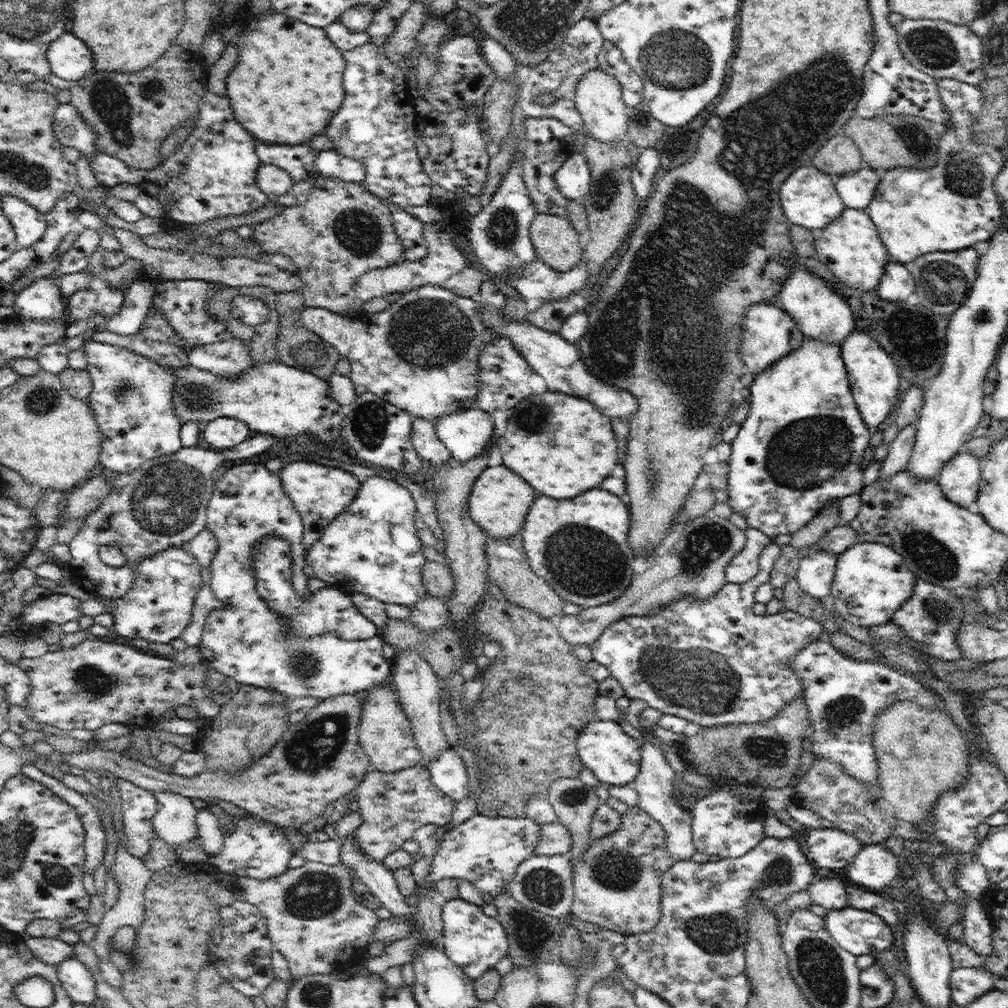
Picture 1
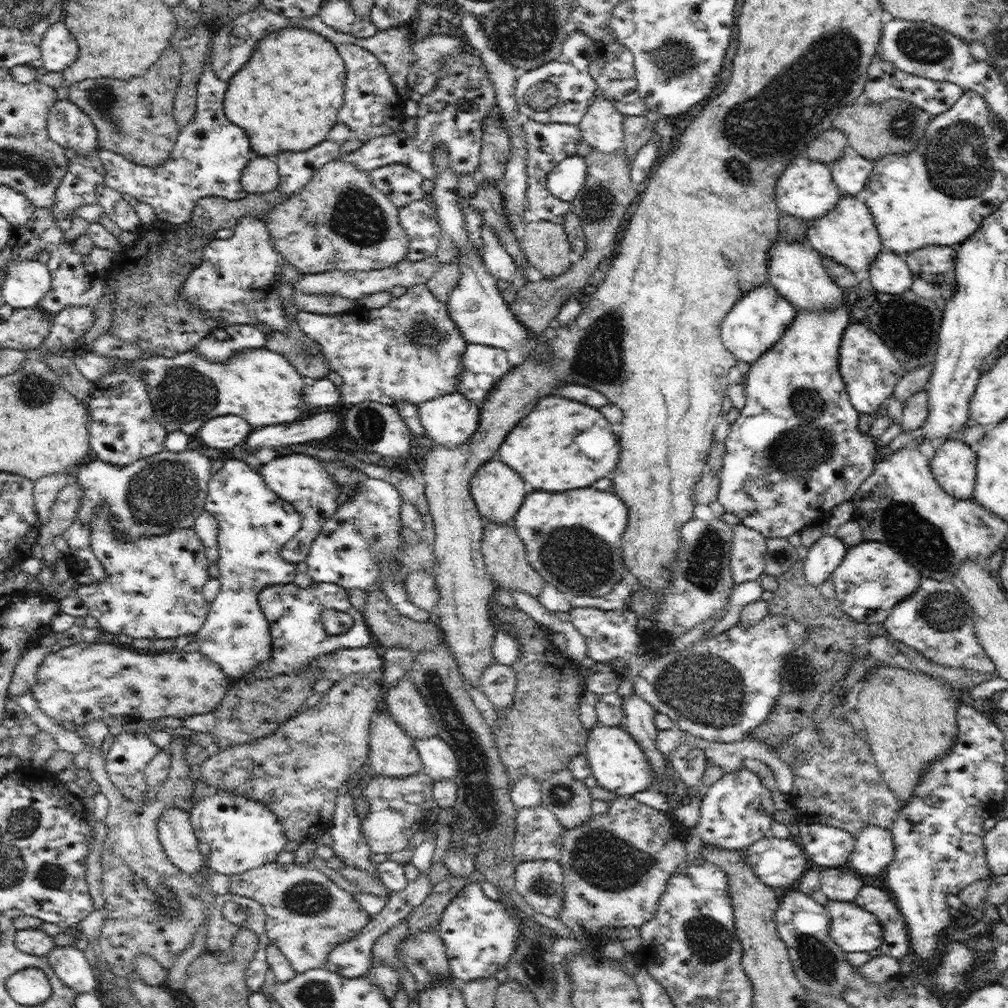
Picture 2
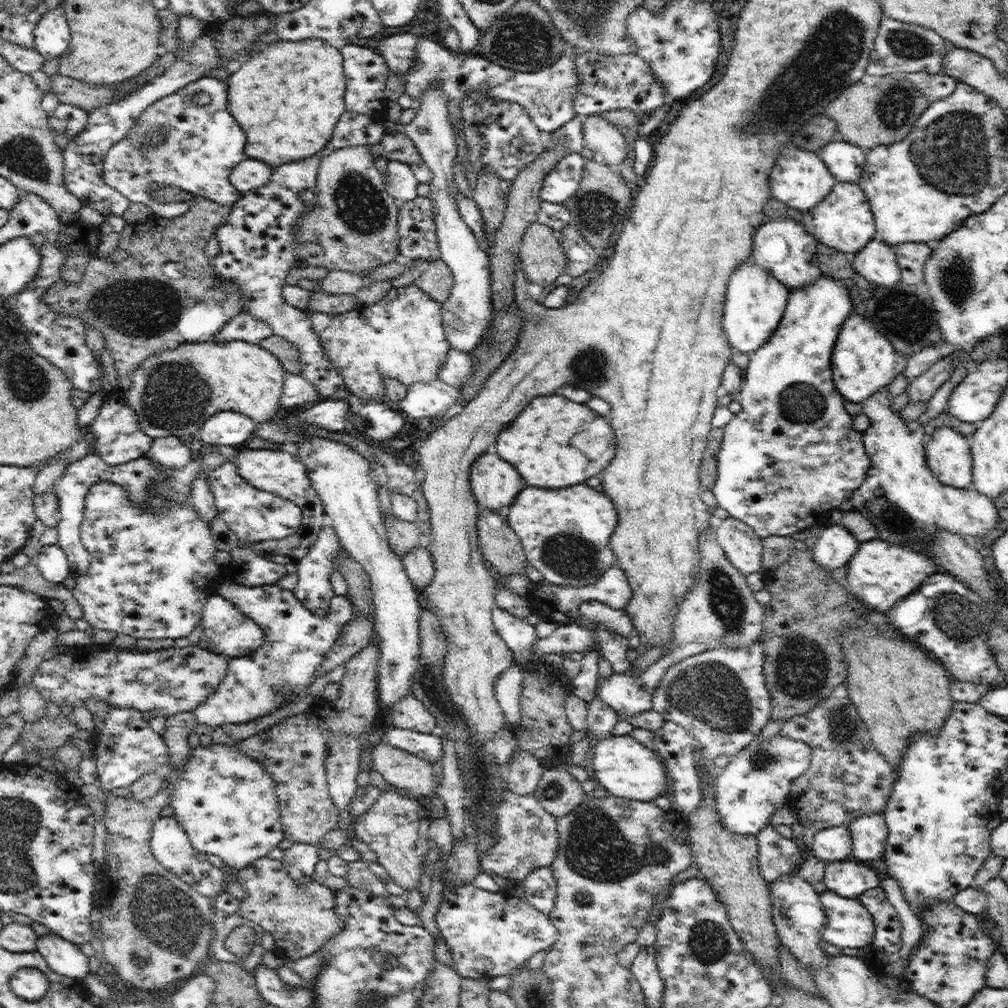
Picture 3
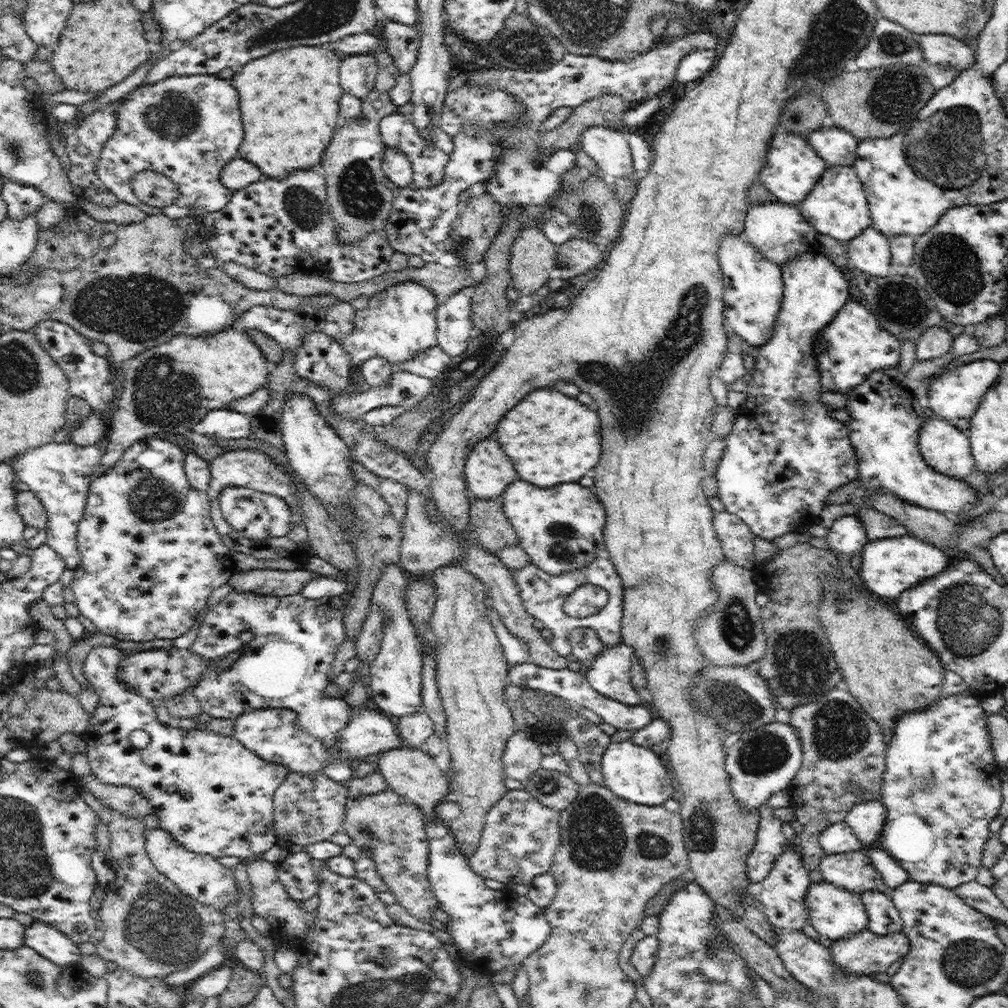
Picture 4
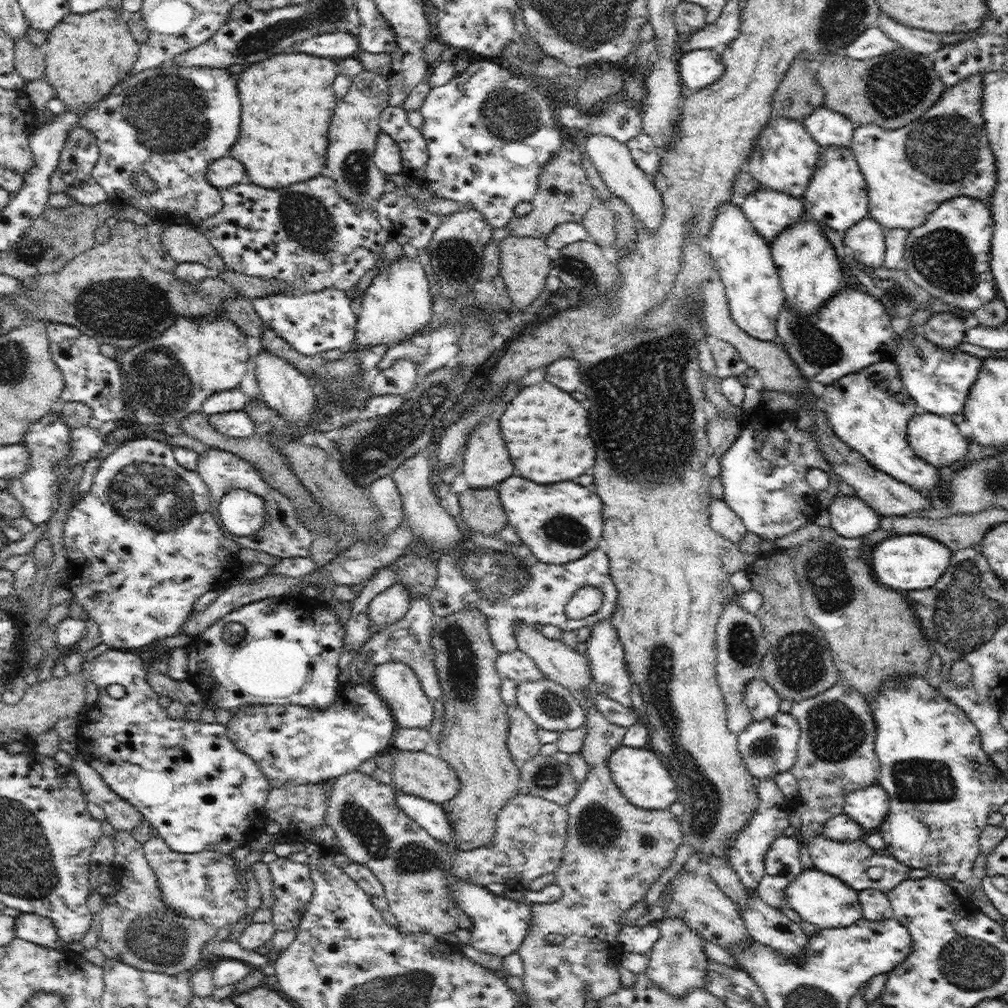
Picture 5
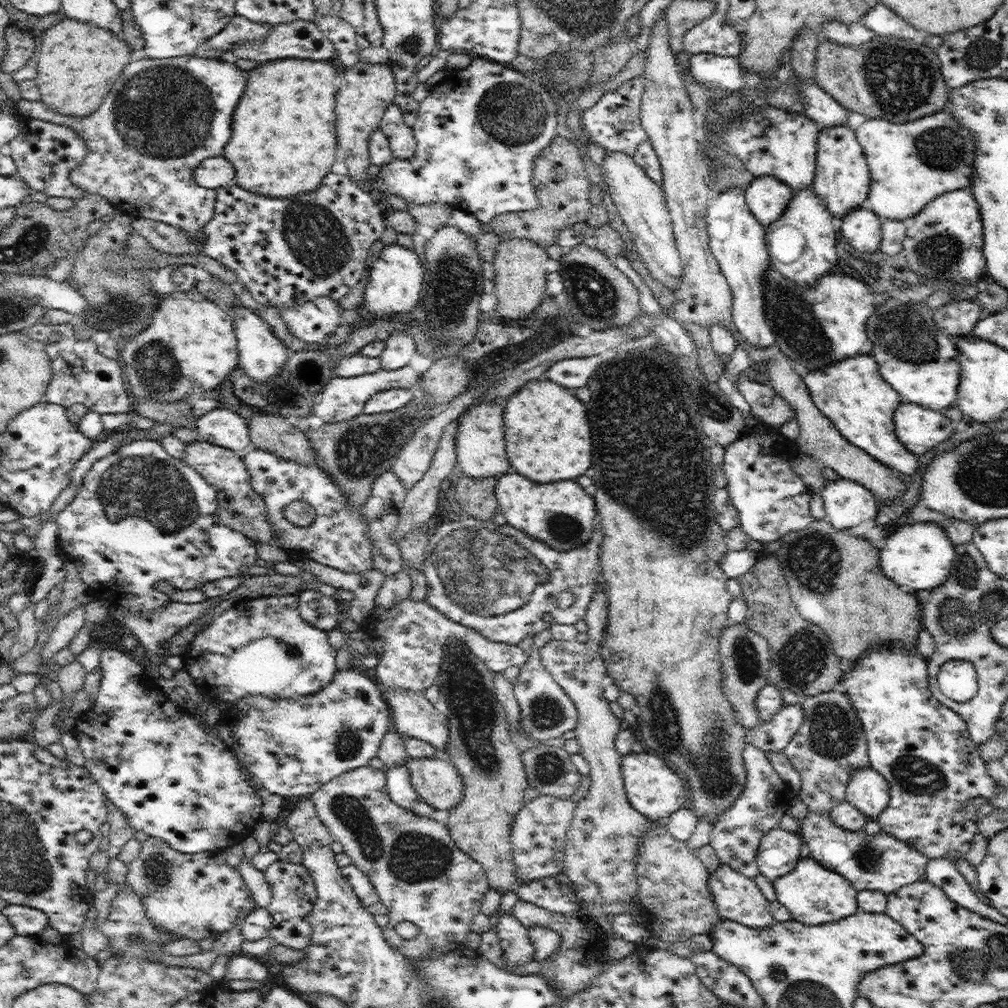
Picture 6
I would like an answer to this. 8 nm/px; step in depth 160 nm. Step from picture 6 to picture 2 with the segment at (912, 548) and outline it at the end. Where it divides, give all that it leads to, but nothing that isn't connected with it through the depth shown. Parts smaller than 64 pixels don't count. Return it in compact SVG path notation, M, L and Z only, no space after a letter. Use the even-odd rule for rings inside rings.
M862 541L860 544L847 548L843 561L840 566L833 572L833 584L835 588L835 601L839 608L846 614L849 614L858 622L866 622L869 626L883 622L888 618L892 609L900 602L909 597L917 588L922 578L920 572L906 562L894 548L878 541Z

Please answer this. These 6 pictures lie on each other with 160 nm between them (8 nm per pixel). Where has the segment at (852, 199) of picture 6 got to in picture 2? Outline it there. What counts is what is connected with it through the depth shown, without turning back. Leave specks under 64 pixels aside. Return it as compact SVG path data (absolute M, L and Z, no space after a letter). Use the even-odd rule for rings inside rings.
M842 194L836 206L820 219L808 221L806 243L811 245L822 257L833 259L848 269L869 272L874 259L884 251L872 213L866 203L857 196Z

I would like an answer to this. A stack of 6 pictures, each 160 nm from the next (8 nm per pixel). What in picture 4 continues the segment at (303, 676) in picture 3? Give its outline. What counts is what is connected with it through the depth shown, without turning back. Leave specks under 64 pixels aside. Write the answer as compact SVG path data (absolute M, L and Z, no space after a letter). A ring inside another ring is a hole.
M232 591L206 610L190 649L209 666L193 688L203 712L213 718L235 719L254 710L293 710L302 716L306 733L328 745L334 762L326 764L323 773L331 782L347 788L349 780L355 777L355 765L348 762L346 754L338 752L334 743L340 739L342 728L350 723L352 708L344 698L324 694L324 688L330 683L335 654L347 638L343 623L345 601L345 596L312 600L301 592L279 597ZM244 631L253 634L250 642L239 639ZM233 652L239 652L234 666L229 670L215 670L219 658Z

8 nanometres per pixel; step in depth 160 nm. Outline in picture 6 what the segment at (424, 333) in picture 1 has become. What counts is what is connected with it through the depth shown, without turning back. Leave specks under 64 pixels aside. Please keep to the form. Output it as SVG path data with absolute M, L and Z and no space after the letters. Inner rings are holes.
M384 245L376 261L369 268L370 276L364 293L364 304L376 317L414 311L424 278L424 268L420 258L406 247Z

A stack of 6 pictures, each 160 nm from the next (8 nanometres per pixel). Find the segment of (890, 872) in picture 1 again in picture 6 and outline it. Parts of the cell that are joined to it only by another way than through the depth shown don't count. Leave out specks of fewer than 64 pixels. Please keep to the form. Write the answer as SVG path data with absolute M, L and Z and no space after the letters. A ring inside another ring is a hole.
M871 767L852 773L845 800L867 818L877 818L889 804L888 781Z

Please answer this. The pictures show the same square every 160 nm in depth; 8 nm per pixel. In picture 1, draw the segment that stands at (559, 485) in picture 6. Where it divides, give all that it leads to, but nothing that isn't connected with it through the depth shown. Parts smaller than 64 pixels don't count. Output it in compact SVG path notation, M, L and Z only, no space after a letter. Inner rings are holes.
M600 488L586 490L586 494L580 494L572 500L554 500L548 496L538 496L526 515L519 535L534 574L543 578L564 600L583 608L594 607L622 596L633 579L635 573L632 563L635 554L627 539L630 517L627 501L620 500L615 494L608 494Z

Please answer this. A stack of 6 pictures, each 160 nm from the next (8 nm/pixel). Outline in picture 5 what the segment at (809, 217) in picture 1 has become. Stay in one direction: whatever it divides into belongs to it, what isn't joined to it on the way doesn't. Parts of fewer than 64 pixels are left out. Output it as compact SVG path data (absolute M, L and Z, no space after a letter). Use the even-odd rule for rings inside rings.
M773 112L771 119L759 134L743 169L748 171L761 185L800 199L808 188L823 149L807 133L802 122L790 120Z

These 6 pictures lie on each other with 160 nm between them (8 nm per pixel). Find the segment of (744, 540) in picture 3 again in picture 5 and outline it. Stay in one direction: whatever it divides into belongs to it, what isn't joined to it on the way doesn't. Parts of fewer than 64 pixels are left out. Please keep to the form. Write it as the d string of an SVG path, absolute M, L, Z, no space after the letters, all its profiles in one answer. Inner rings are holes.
M713 498L710 503L710 527L720 536L738 544L747 533L741 518L723 499Z

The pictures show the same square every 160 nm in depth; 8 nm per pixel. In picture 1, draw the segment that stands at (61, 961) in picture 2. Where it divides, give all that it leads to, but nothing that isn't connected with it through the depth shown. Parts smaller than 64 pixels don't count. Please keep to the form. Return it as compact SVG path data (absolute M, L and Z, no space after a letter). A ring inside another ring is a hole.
M76 956L59 962L57 975L72 1003L92 1005L98 1003L96 983L92 972Z

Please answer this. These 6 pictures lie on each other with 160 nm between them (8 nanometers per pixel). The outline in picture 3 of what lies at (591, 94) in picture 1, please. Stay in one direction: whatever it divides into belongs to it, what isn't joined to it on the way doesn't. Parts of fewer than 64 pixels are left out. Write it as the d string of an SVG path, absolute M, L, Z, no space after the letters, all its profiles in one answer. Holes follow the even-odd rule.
M600 114L588 115L583 124L586 146L607 165L618 168L627 157L628 147L623 134Z

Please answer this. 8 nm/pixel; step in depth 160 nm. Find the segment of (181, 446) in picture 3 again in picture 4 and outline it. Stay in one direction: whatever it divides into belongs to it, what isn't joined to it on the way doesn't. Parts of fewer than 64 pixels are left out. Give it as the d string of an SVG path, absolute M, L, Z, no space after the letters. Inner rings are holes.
M144 437L131 444L122 453L122 458L119 458L118 462L115 462L102 476L90 481L84 514L80 518L77 529L77 549L81 556L81 563L78 568L75 568L70 585L80 614L88 618L97 630L104 634L134 642L154 640L155 638L174 640L192 628L192 625L196 623L198 613L207 607L206 602L208 602L210 594L216 588L220 588L222 584L228 583L230 576L239 570L232 560L231 550L225 545L224 540L214 527L207 491L196 490L190 486L184 470L184 463L185 453L182 447L166 439Z

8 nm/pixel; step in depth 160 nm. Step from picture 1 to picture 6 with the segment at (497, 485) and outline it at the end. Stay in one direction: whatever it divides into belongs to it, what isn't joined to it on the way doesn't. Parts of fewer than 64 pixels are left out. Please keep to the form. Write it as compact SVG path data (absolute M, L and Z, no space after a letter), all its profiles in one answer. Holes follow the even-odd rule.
M500 400L496 402L479 402L471 405L456 420L458 422L456 439L457 464L462 472L472 478L488 478L488 476L502 476L508 472L510 464L506 458L504 446L504 422L502 422L502 408Z

